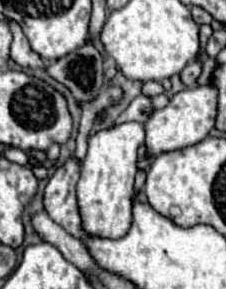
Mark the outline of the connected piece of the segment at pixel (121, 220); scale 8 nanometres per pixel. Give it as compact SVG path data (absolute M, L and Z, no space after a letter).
M139 122L113 126L89 138L87 158L83 162L81 178L77 184L77 210L87 236L117 240L129 232L133 180L137 174L137 148L143 140L145 126Z

